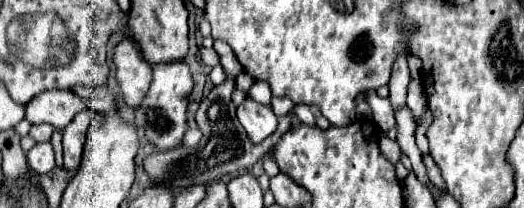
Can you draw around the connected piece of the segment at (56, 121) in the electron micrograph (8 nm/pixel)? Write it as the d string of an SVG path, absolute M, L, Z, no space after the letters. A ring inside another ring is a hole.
M48 90L30 100L26 106L26 120L30 124L52 124L62 130L84 108L86 102L72 90Z

